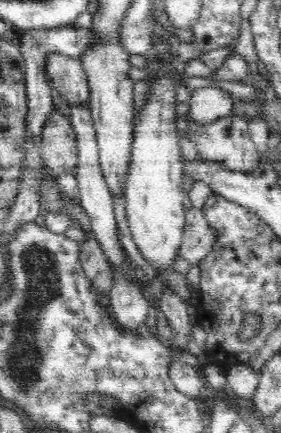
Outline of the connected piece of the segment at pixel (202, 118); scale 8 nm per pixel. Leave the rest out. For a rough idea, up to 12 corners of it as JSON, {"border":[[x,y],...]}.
{"border":[[218,87],[185,97],[195,125],[233,113],[231,95]]}

